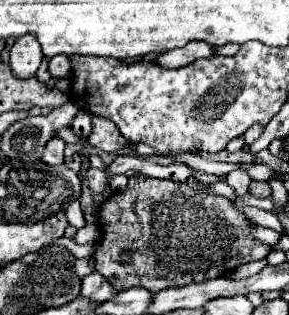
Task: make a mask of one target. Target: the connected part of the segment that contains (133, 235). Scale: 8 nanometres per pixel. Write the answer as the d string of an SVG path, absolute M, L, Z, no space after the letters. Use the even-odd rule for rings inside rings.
M133 175L129 185L121 193L113 193L99 209L99 225L103 231L101 243L93 255L95 271L107 277L117 289L145 287L151 293L157 293L167 287L181 287L189 283L201 283L207 279L215 279L227 271L237 269L243 263L265 259L271 251L269 245L259 243L249 233L249 219L241 215L227 197L197 193L189 189L185 183L153 179L145 175ZM127 249L131 251L131 259L127 263L119 263L119 253Z

